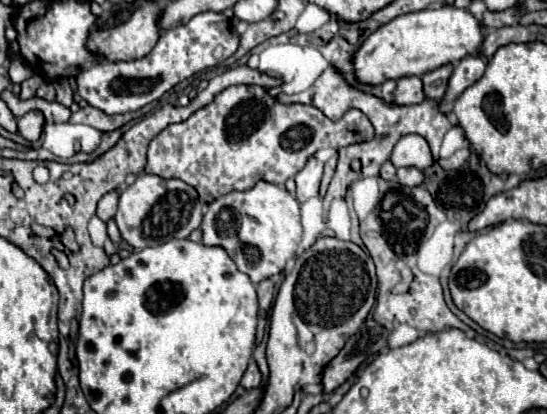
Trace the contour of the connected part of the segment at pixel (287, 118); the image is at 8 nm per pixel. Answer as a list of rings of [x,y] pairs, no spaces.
[[[232,85],[226,87],[222,93],[218,93],[208,105],[200,107],[194,115],[190,115],[190,119],[182,123],[172,123],[150,141],[146,173],[154,173],[162,179],[172,179],[172,177],[182,179],[184,183],[192,185],[198,191],[200,199],[206,203],[234,189],[246,191],[254,187],[254,183],[260,179],[282,185],[286,179],[294,177],[318,149],[346,147],[350,143],[360,143],[374,137],[374,129],[362,111],[350,109],[346,117],[348,121],[332,123],[314,105],[302,105],[302,103],[284,105],[276,97],[272,97],[268,89],[260,85]]]

